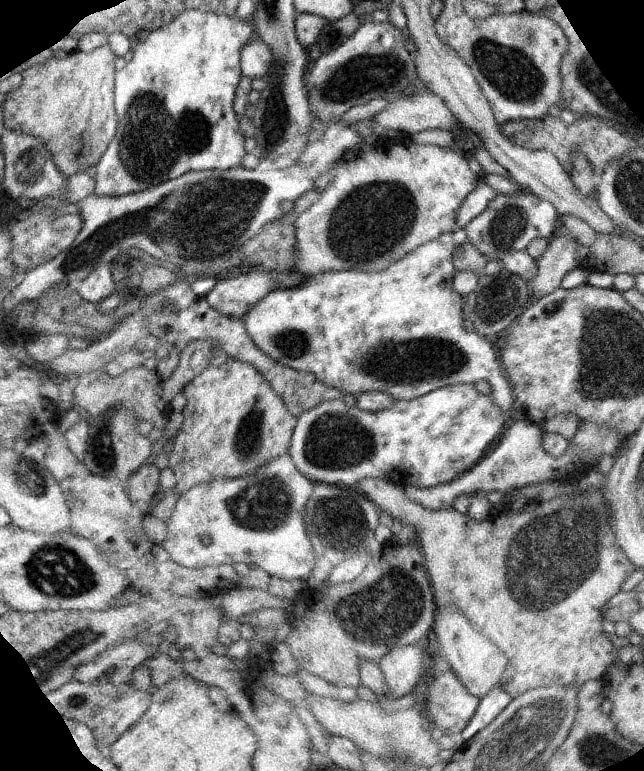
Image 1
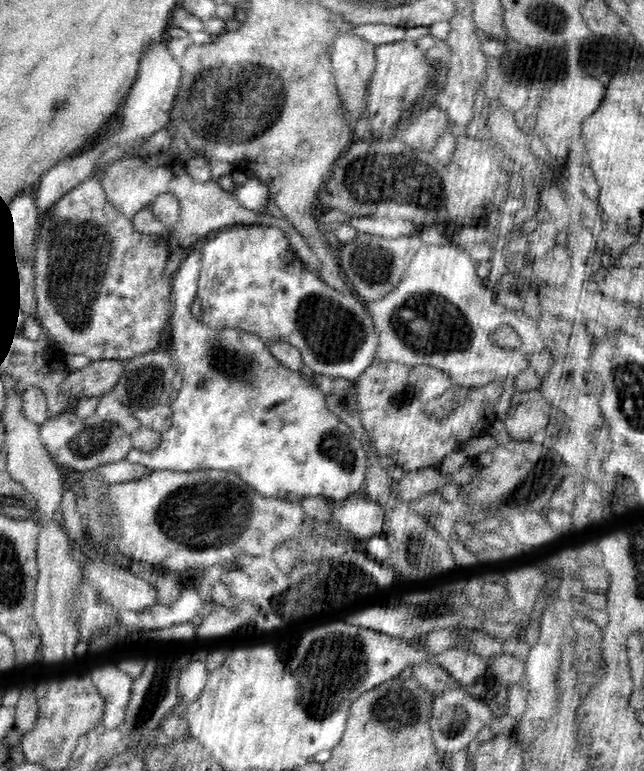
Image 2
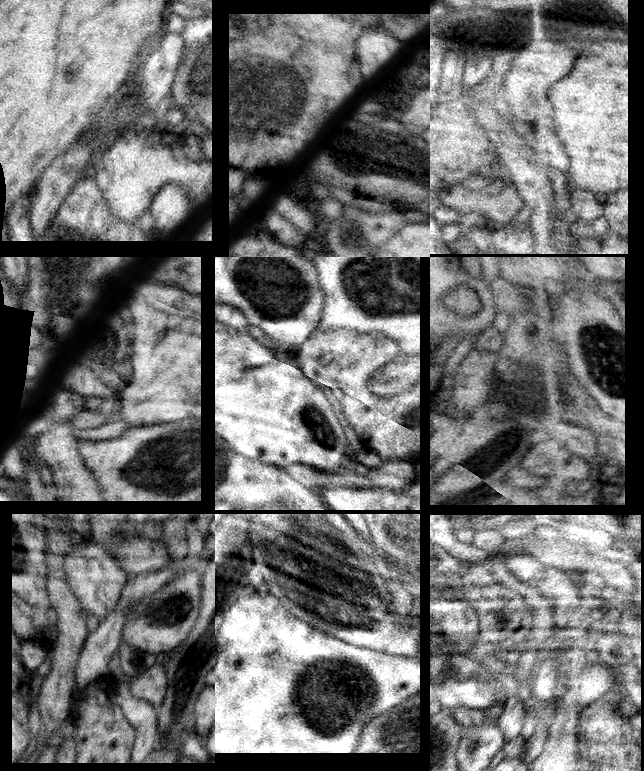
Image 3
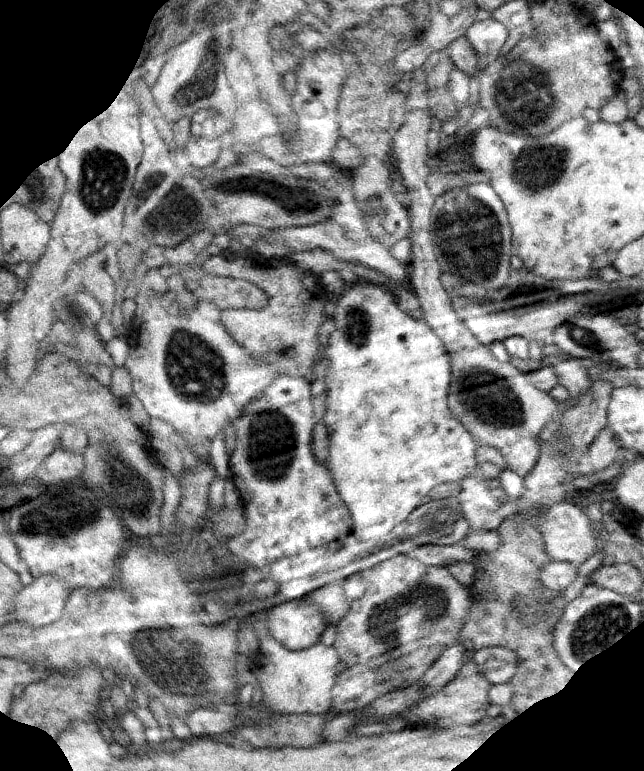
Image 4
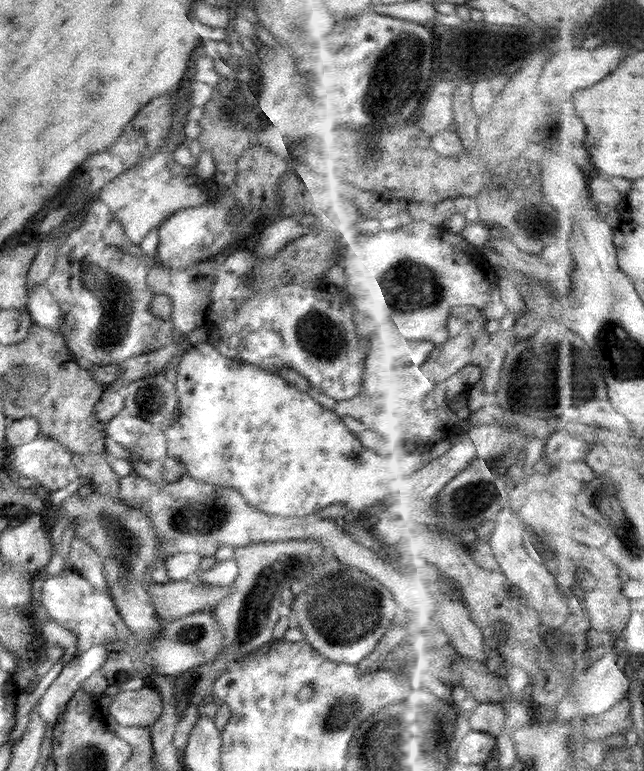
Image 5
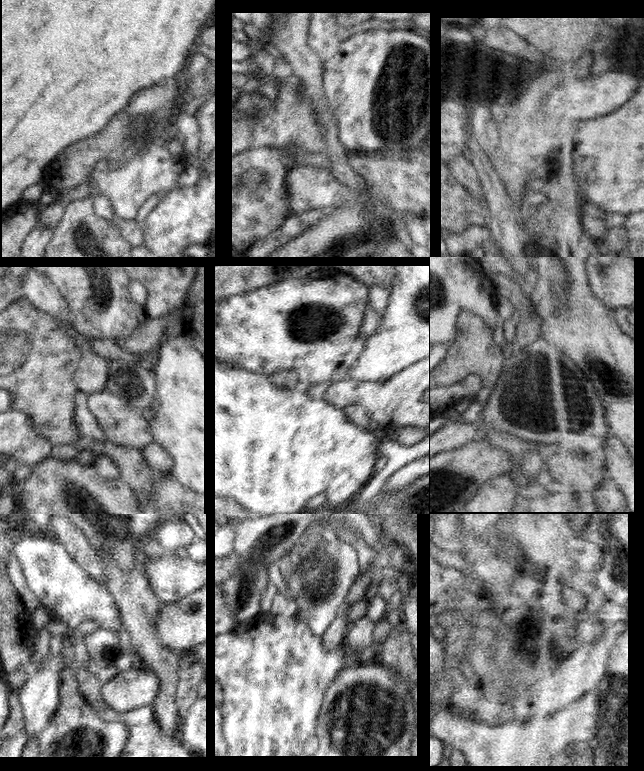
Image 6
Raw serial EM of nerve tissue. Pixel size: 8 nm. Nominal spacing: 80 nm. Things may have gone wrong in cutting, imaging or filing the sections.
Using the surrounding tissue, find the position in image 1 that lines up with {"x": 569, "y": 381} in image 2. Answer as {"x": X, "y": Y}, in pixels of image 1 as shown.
{"x": 132, "y": 540}

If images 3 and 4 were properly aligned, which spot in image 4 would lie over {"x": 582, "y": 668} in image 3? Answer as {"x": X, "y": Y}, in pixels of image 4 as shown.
{"x": 359, "y": 5}

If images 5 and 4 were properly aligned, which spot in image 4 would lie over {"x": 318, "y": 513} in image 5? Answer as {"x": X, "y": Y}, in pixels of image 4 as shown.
{"x": 422, "y": 316}

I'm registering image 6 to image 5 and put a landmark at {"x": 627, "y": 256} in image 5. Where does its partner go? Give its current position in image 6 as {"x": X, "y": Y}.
{"x": 600, "y": 277}

